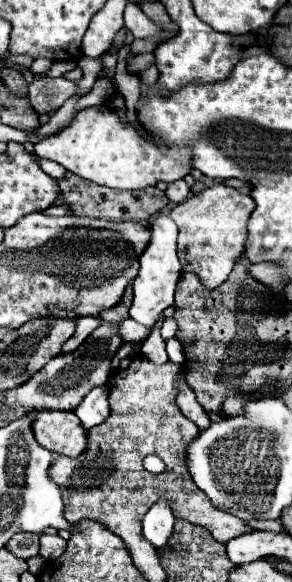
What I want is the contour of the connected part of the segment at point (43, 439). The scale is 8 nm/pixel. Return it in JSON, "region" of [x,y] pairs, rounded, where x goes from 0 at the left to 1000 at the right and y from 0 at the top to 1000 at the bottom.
{"region":[[[123,708],[110,739],[130,763],[192,780],[260,787],[301,770],[301,739],[253,715],[253,708]]]}

